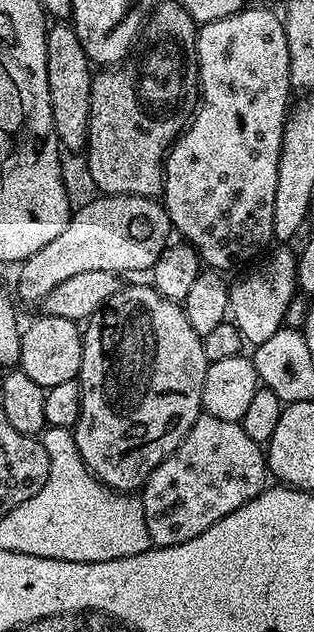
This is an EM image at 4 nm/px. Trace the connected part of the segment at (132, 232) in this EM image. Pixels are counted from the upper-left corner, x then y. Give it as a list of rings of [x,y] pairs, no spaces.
[[[107,194],[105,196],[94,196],[91,202],[86,202],[82,207],[75,209],[71,213],[68,224],[64,228],[64,232],[60,232],[60,236],[56,236],[56,240],[50,241],[49,244],[44,244],[44,248],[40,248],[40,252],[32,252],[32,256],[25,258],[17,267],[18,270],[18,294],[17,297],[23,298],[26,302],[34,302],[34,304],[41,303],[44,296],[48,296],[48,292],[52,292],[52,288],[56,288],[56,284],[60,284],[64,280],[68,280],[68,276],[76,276],[76,272],[112,272],[119,276],[130,274],[133,270],[149,271],[160,256],[160,252],[168,244],[168,239],[171,237],[172,227],[170,225],[170,217],[166,211],[165,205],[158,198],[145,198],[144,196],[116,196],[115,194]]]

